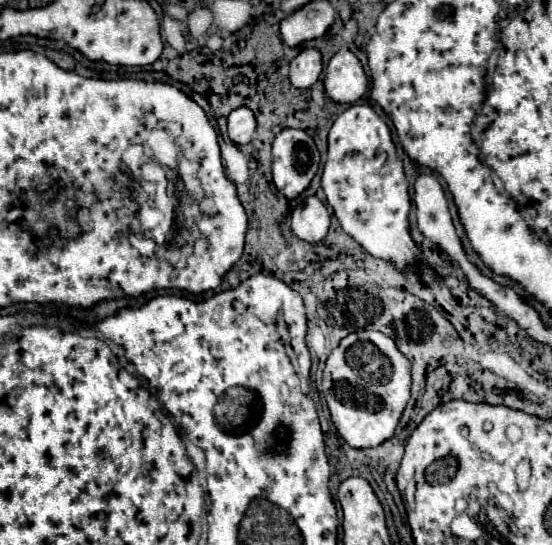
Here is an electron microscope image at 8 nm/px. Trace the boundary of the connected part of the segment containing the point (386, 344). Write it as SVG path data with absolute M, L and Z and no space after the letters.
M352 332L328 356L322 394L326 396L338 434L352 448L380 446L394 436L410 400L410 360L398 350L396 342L382 332Z

